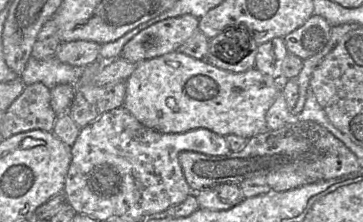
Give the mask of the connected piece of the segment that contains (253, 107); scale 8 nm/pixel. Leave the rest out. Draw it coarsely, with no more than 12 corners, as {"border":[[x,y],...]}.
{"border":[[174,51],[137,63],[123,107],[160,133],[250,139],[282,81]]}

